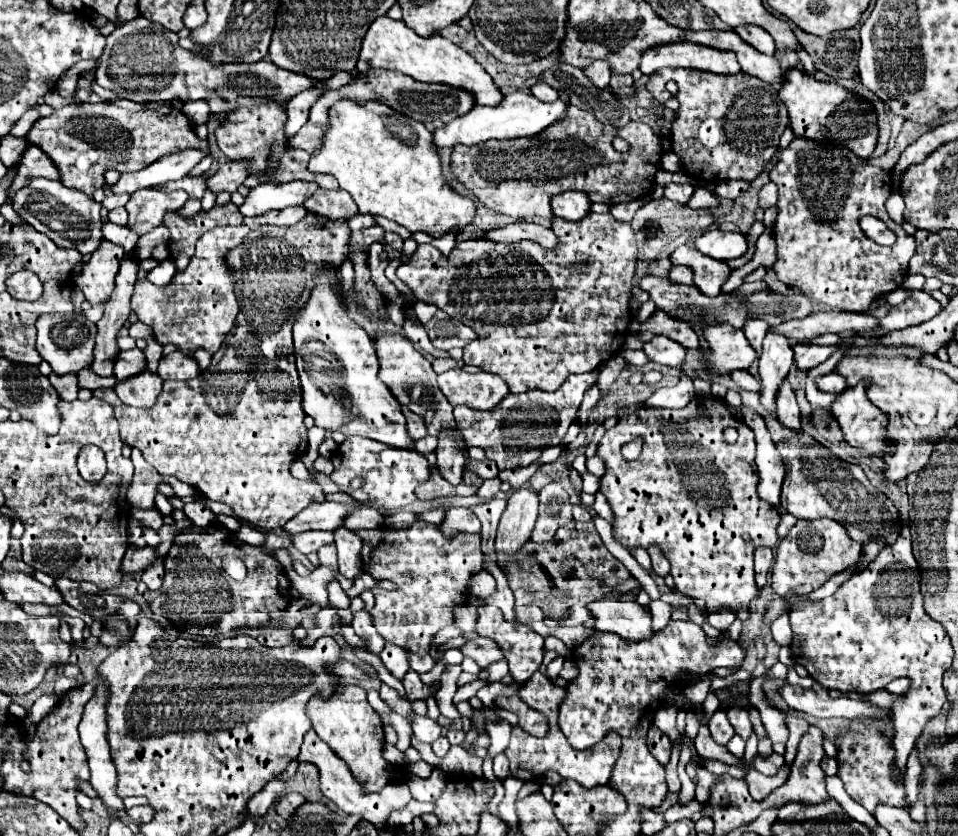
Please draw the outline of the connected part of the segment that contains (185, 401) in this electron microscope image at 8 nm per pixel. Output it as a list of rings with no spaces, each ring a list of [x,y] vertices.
[[[204,373],[192,381],[164,381],[164,389],[152,409],[136,409],[120,403],[114,387],[96,389],[92,395],[102,401],[108,401],[116,409],[122,441],[130,447],[140,449],[144,459],[160,475],[164,477],[172,475],[192,485],[208,501],[220,501],[230,505],[242,519],[246,519],[250,525],[258,529],[274,531],[282,527],[286,521],[290,521],[294,515],[298,515],[302,509],[312,505],[316,499],[324,499],[324,493],[316,483],[298,481],[288,471],[288,465],[294,459],[302,457],[308,447],[306,437],[308,431],[304,427],[304,413],[298,399],[266,401],[266,395],[260,395],[260,391],[220,393],[220,383],[204,383]]]

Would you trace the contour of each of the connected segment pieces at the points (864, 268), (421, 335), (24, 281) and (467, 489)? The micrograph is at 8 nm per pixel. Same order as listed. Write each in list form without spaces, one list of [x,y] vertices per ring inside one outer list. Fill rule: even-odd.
[[[794,137],[786,149],[776,153],[770,179],[778,185],[778,217],[772,233],[778,245],[778,261],[774,263],[774,271],[780,281],[802,289],[810,301],[824,303],[840,311],[866,311],[874,299],[900,289],[908,275],[908,261],[916,251],[916,243],[914,237],[886,213],[884,203],[892,193],[892,175],[888,171],[870,165],[848,147],[822,145],[822,141]],[[862,215],[874,215],[884,221],[896,233],[896,243],[892,247],[880,247],[870,241],[858,225]]]
[[[406,319],[404,331],[406,331],[406,337],[408,337],[416,347],[422,347],[424,351],[432,353],[434,357],[446,357],[444,351],[436,351],[436,349],[432,347],[432,343],[430,343],[430,339],[428,339],[428,335],[426,335],[426,331],[424,331],[424,327],[422,327],[420,323],[414,323],[414,321]]]
[[[16,271],[6,279],[6,289],[12,297],[20,301],[36,301],[42,295],[42,283],[32,271]]]
[[[434,469],[434,473],[430,475],[430,479],[426,483],[422,483],[422,487],[418,489],[418,499],[428,501],[428,499],[438,499],[438,497],[452,497],[452,495],[476,495],[476,487],[472,485],[450,485],[448,481],[444,481],[438,473],[438,469]]]

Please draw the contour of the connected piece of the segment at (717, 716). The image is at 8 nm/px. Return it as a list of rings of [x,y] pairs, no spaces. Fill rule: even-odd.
[[[717,710],[714,713],[714,717],[710,719],[710,723],[708,723],[708,729],[710,729],[712,739],[721,746],[726,746],[735,735],[734,729],[730,725],[726,713],[726,711]]]

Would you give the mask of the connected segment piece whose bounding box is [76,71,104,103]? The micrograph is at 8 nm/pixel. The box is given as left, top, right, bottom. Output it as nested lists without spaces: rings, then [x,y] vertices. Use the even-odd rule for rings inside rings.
[[[85,71],[82,73],[82,77],[80,77],[80,81],[78,81],[78,93],[76,93],[76,97],[78,97],[78,101],[86,101],[86,103],[102,103],[104,99],[100,99],[94,91],[91,89],[91,84],[94,81],[95,71]]]

